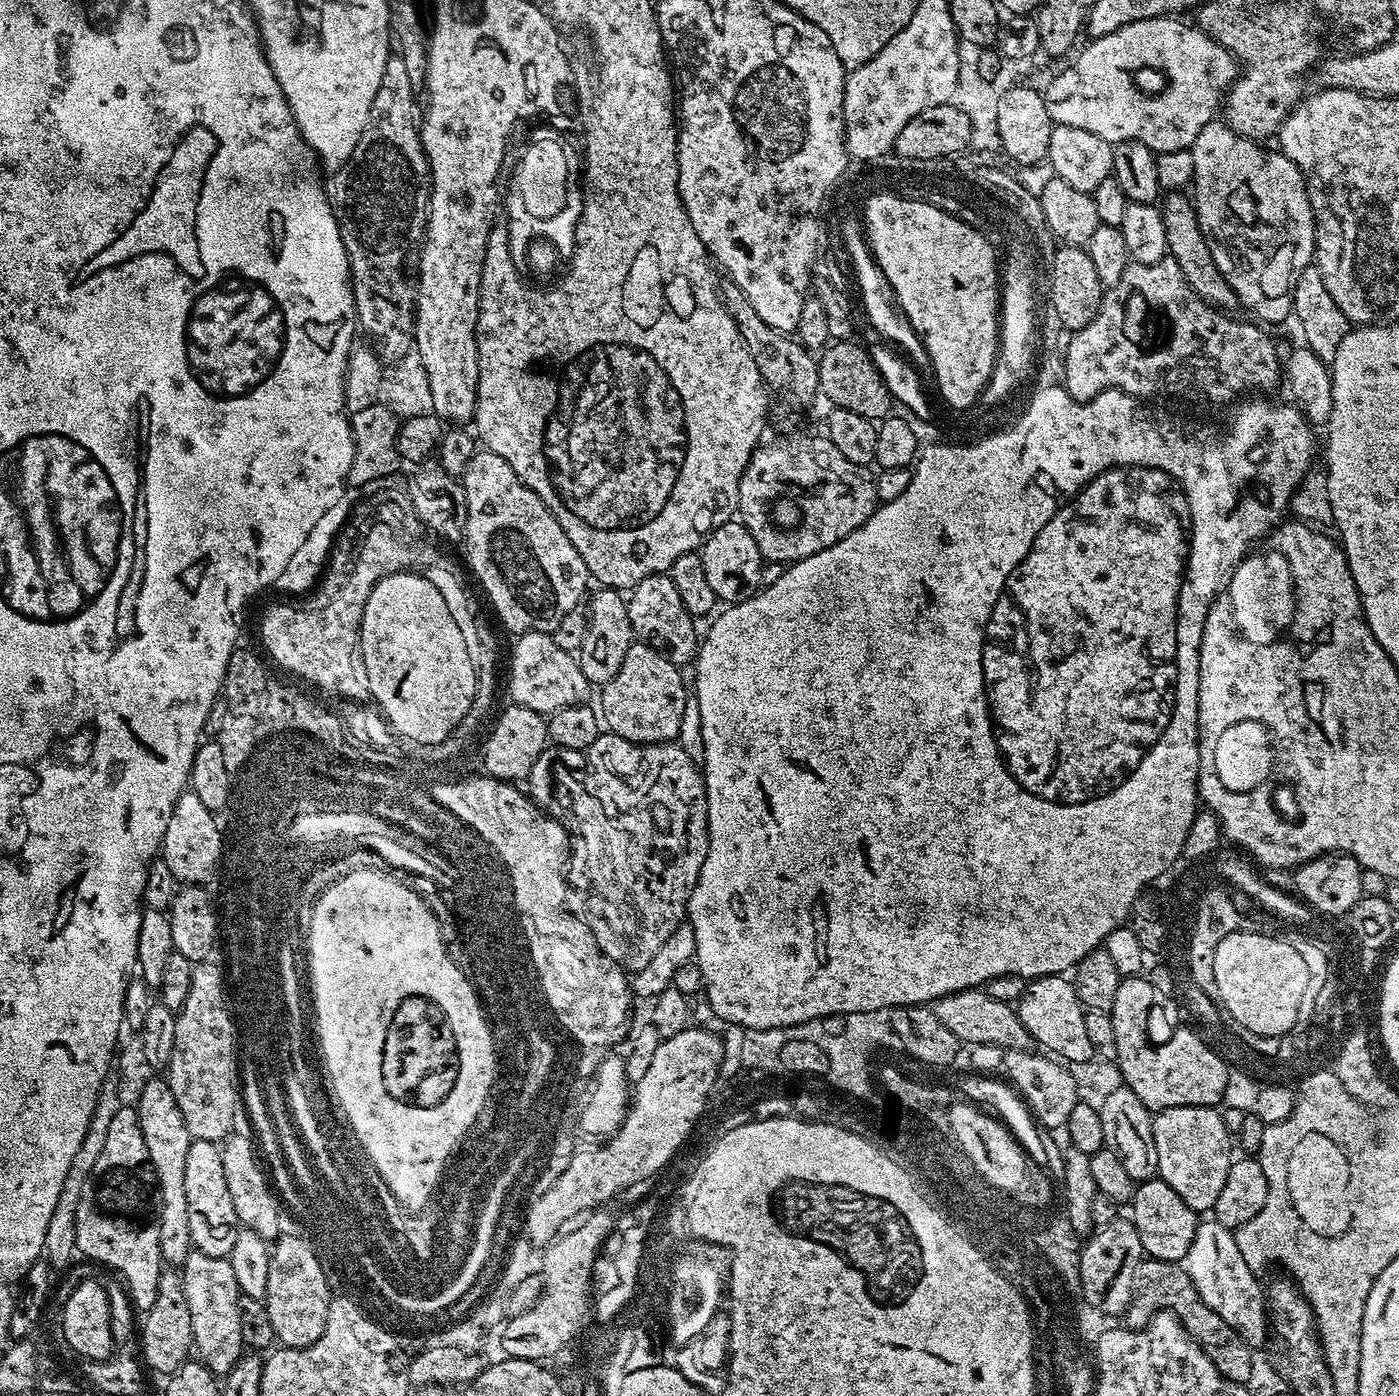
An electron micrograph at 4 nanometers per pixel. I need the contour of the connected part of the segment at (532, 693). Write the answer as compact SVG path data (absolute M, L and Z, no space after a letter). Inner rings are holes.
M530 631L521 633L512 646L508 688L510 700L526 706L543 716L549 716L566 706L589 701L592 685L582 674L577 657L554 645L547 632Z

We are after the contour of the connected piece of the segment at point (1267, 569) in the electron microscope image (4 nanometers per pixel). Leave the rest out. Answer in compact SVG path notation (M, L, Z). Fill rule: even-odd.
M1267 551L1260 554L1256 552L1243 558L1226 590L1240 635L1255 645L1270 645L1279 639L1292 624L1295 608L1292 566L1282 553Z

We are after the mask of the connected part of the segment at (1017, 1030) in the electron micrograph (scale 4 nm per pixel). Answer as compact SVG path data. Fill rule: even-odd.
M968 988L964 992L943 996L941 1000L935 1001L934 1010L938 1014L938 1019L946 1026L946 1030L950 1030L950 1034L957 1036L965 1045L989 1044L1005 1050L1009 1048L1024 1050L1033 1043L1032 1035L1028 1033L1026 1026L1022 1026L1017 1009L1006 1002L998 1002L998 998L990 998L990 994L986 990Z

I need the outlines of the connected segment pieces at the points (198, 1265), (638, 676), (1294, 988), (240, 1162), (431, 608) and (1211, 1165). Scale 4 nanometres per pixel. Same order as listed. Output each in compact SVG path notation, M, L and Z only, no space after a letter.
M194 1250L182 1265L180 1281L186 1290L186 1302L190 1305L190 1330L195 1355L213 1376L223 1378L246 1352L242 1342L241 1292L231 1262L223 1256Z
M634 642L630 650L626 650L626 658L622 658L622 666L610 682L599 689L601 704L598 712L606 725L607 731L615 736L626 738L635 744L667 744L675 741L682 730L682 710L686 710L686 702L690 692L684 689L684 680L680 677L681 669L670 658L666 658L658 650L646 643Z
M1249 930L1234 932L1222 938L1214 951L1213 985L1223 1011L1228 1011L1240 1023L1241 1029L1258 1036L1279 1038L1294 1026L1302 994L1306 991L1307 978L1306 964L1294 943L1279 940L1276 936L1263 936L1260 932Z
M233 1134L223 1141L220 1153L222 1174L226 1174L226 1186L230 1190L230 1199L234 1202L234 1214L238 1214L240 1224L267 1242L275 1241L282 1232L281 1202L262 1167L257 1145L255 1143L252 1145L244 1136Z
M402 571L390 573L384 576L373 586L373 592L369 596L369 600L365 604L365 610L360 619L360 650L359 659L362 661L362 667L368 675L368 690L371 699L376 699L375 707L379 709L385 720L392 725L393 731L398 736L406 739L414 739L424 745L427 740L440 740L440 736L444 736L444 732L448 732L448 728L452 728L452 724L456 724L456 720L460 720L468 713L472 705L472 699L476 693L476 674L474 666L471 665L470 657L466 654L466 643L463 642L462 631L455 622L453 608L447 604L438 590L434 588L426 580L426 578L414 571Z
M1178 1106L1177 1108L1162 1108L1152 1116L1153 1136L1155 1149L1158 1152L1158 1176L1165 1180L1190 1206L1193 1212L1203 1214L1211 1213L1218 1202L1218 1194L1222 1194L1222 1185L1226 1183L1226 1174L1230 1170L1234 1153L1233 1137L1226 1130L1226 1122L1222 1122L1220 1112L1215 1107L1199 1108L1198 1106Z

